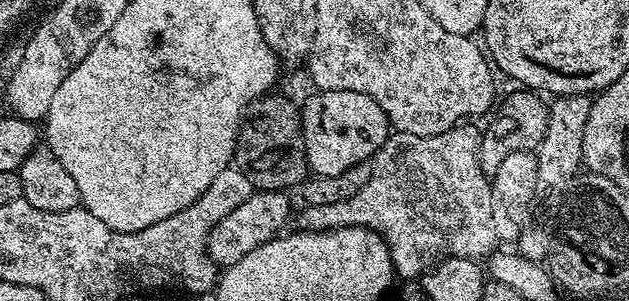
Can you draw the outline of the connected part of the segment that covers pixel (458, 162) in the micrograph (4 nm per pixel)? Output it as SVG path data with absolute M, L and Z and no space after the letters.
M461 123L447 129L445 133L429 137L389 132L384 146L371 158L372 170L370 179L366 179L367 188L355 199L346 199L333 205L308 205L308 211L300 217L301 224L326 226L346 221L369 222L370 227L376 230L388 245L392 256L391 265L403 270L411 279L419 278L429 268L433 259L487 258L497 248L498 234L494 223L492 182L489 174L480 166L482 133L472 125L475 124Z

